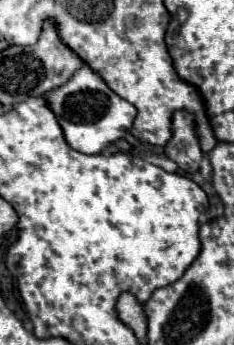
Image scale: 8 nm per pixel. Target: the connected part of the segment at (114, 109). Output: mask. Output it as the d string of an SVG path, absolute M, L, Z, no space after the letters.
M89 65L77 69L65 85L47 91L43 97L57 117L67 145L81 153L101 153L109 143L125 137L137 115L137 109L113 93L107 83L93 69L89 69Z

